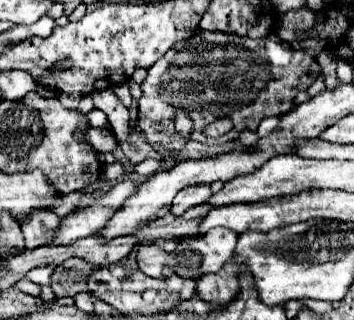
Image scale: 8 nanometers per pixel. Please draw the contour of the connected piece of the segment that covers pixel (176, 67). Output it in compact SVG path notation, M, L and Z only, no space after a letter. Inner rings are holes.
M197 31L193 37L175 43L149 69L141 83L143 97L139 99L137 125L147 143L159 145L163 151L181 151L185 139L175 131L173 119L177 111L185 111L195 119L195 131L189 135L191 141L221 145L237 139L243 129L257 131L265 117L289 113L299 91L309 89L319 75L319 63L311 55L305 55L305 51L295 51L287 43L281 43L277 33L249 39L219 31ZM223 117L233 121L233 129L217 139L205 137L203 129Z

